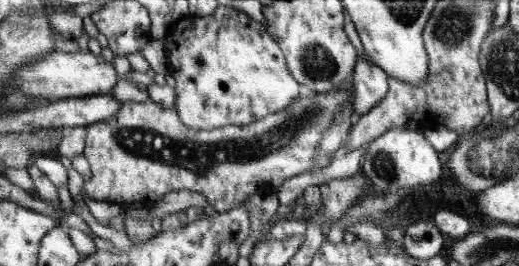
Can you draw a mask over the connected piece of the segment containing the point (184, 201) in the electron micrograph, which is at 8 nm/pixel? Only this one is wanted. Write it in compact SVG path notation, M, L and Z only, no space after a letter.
M172 191L168 195L164 195L154 209L150 209L150 217L146 221L136 221L132 217L128 217L128 229L130 229L130 241L136 243L136 245L146 245L150 241L156 239L156 231L152 227L152 219L162 219L162 217L170 217L174 213L180 213L180 211L188 211L190 207L196 207L196 209L206 209L210 203L206 197L202 197L198 191L196 193L190 193L190 191Z

